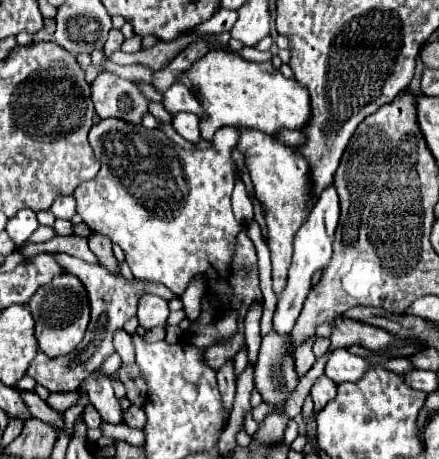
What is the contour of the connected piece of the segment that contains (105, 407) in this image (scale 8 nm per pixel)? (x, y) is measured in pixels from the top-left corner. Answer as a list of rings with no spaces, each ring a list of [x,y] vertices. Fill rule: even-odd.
[[[94,373],[84,381],[84,387],[88,389],[90,403],[98,409],[102,419],[106,423],[122,423],[124,421],[124,409],[120,407],[120,401],[114,395],[114,389],[110,385],[108,377],[96,377]]]

